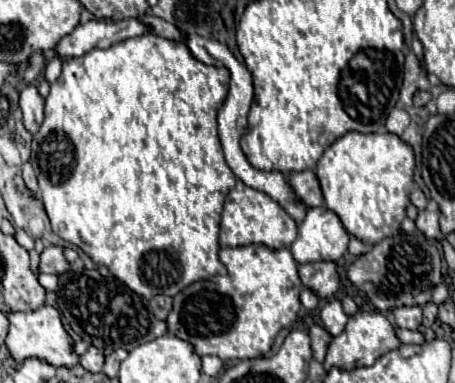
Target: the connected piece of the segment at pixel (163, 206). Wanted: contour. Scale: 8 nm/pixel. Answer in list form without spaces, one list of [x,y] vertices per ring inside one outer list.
[[[143,34],[137,38],[129,38],[105,50],[93,48],[93,52],[87,52],[85,56],[65,60],[61,78],[55,84],[51,84],[51,92],[45,98],[45,120],[39,132],[33,136],[33,148],[31,148],[31,162],[37,172],[41,200],[51,220],[53,232],[59,234],[63,240],[79,246],[97,264],[107,266],[115,278],[119,278],[133,292],[145,298],[153,298],[157,294],[175,296],[177,292],[181,292],[183,288],[187,288],[189,284],[197,280],[225,274],[225,266],[221,264],[217,256],[219,254],[219,222],[221,222],[223,200],[229,188],[233,188],[233,184],[237,182],[235,174],[229,170],[223,158],[221,142],[217,136],[217,110],[221,108],[227,96],[227,90],[229,90],[229,72],[225,68],[207,66],[199,62],[183,42],[167,40],[157,34]]]

